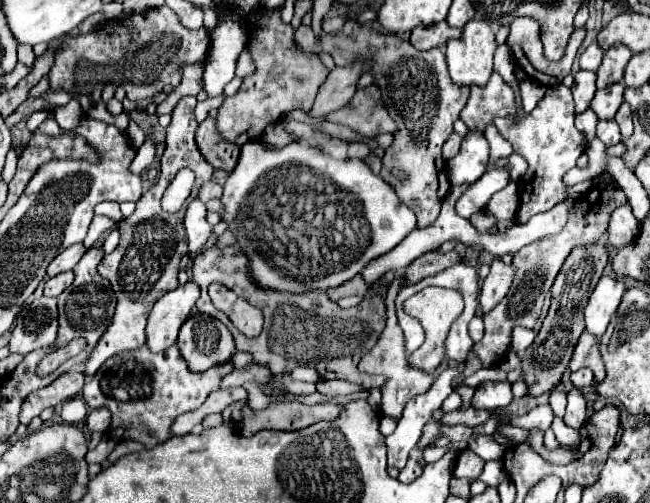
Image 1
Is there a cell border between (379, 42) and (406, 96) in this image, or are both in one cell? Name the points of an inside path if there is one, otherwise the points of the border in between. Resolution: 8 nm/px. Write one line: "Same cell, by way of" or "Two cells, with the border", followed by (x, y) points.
Same cell, by way of (395, 70)

